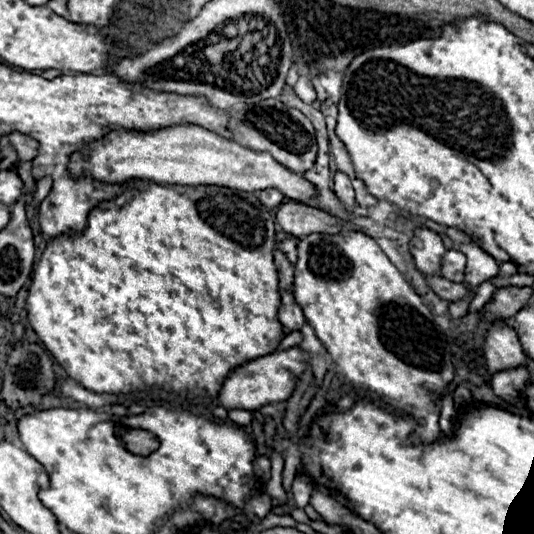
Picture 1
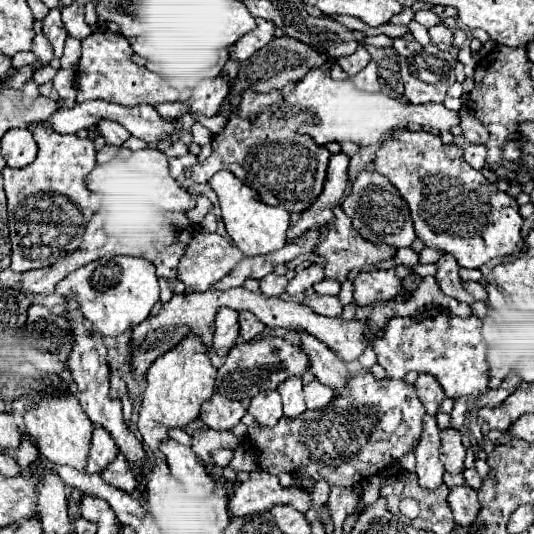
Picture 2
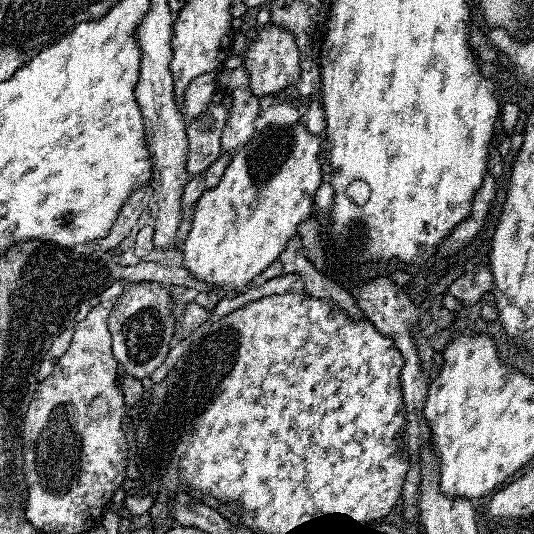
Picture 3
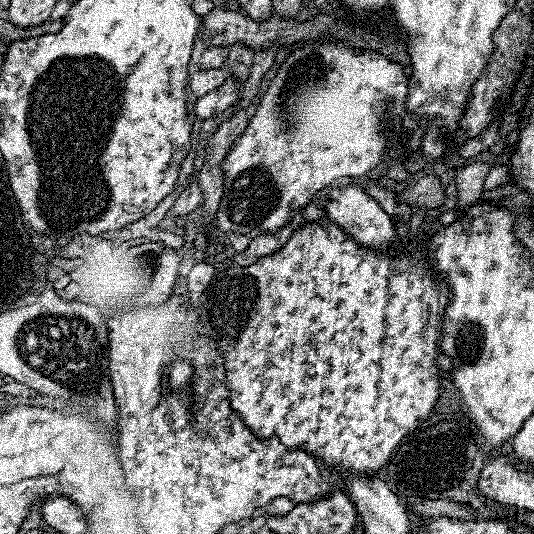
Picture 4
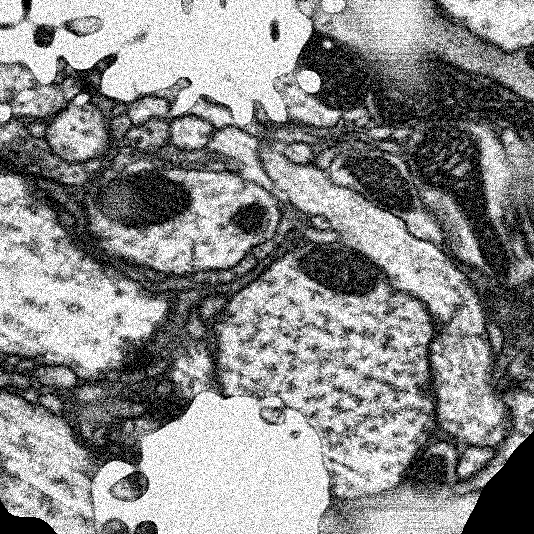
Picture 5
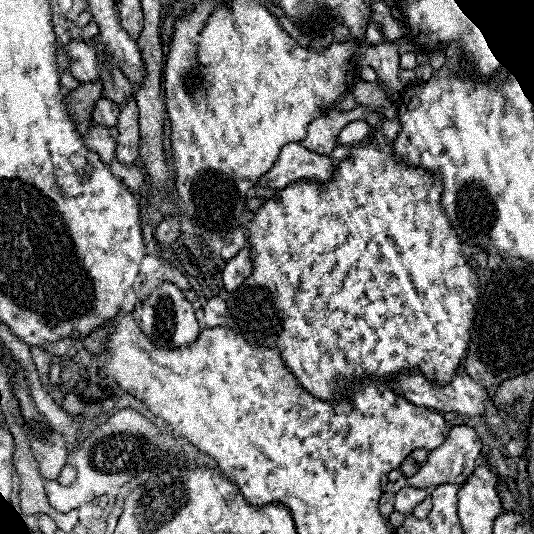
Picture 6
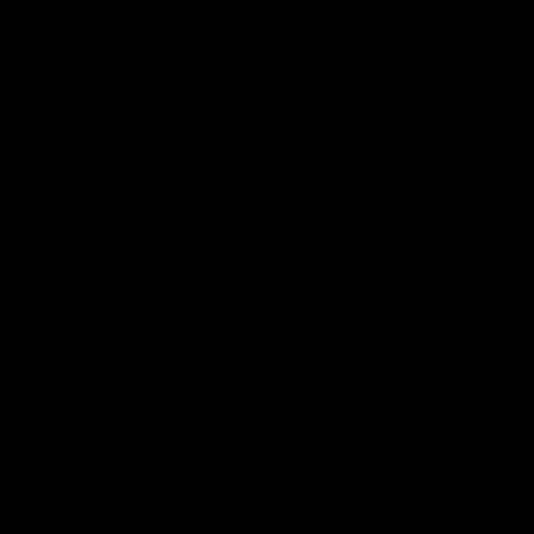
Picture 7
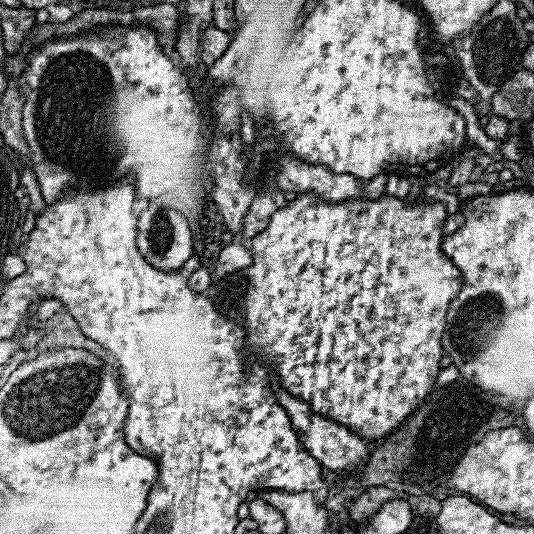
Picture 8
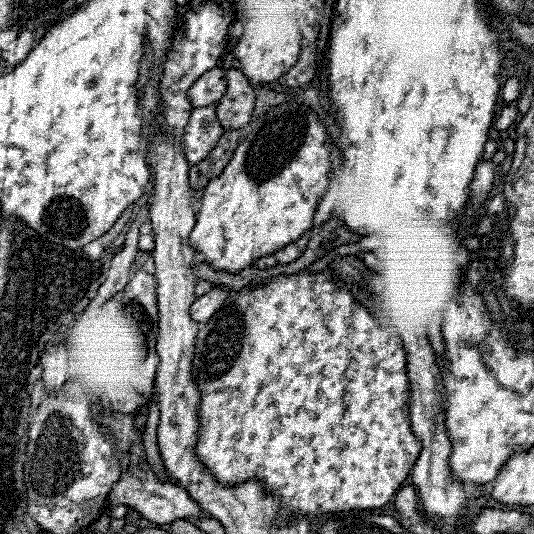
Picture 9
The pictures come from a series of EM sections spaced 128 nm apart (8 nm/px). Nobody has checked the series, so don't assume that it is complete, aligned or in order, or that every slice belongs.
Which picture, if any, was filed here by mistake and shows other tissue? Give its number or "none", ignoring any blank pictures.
2

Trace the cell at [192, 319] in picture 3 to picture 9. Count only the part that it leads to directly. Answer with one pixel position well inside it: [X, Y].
[201, 311]

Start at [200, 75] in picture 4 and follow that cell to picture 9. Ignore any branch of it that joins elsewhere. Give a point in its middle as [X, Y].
[235, 111]

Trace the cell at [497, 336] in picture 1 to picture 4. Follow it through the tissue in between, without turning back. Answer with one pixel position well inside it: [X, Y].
[288, 3]

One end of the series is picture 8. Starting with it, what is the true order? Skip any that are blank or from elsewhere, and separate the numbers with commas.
8, 6, 4, 1, 5, 9, 3

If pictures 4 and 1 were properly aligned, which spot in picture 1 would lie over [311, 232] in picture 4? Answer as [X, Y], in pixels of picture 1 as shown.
[289, 319]

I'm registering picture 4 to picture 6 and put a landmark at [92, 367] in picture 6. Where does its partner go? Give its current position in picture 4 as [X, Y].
[66, 255]

